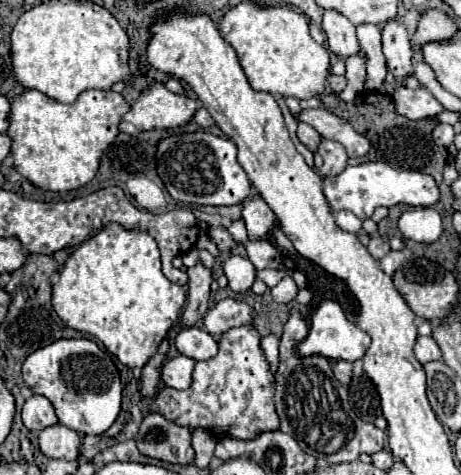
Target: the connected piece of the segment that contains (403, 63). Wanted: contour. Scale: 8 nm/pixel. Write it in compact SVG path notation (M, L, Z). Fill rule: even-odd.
M391 19L381 29L381 45L387 61L387 69L401 81L411 75L411 43L405 25Z

